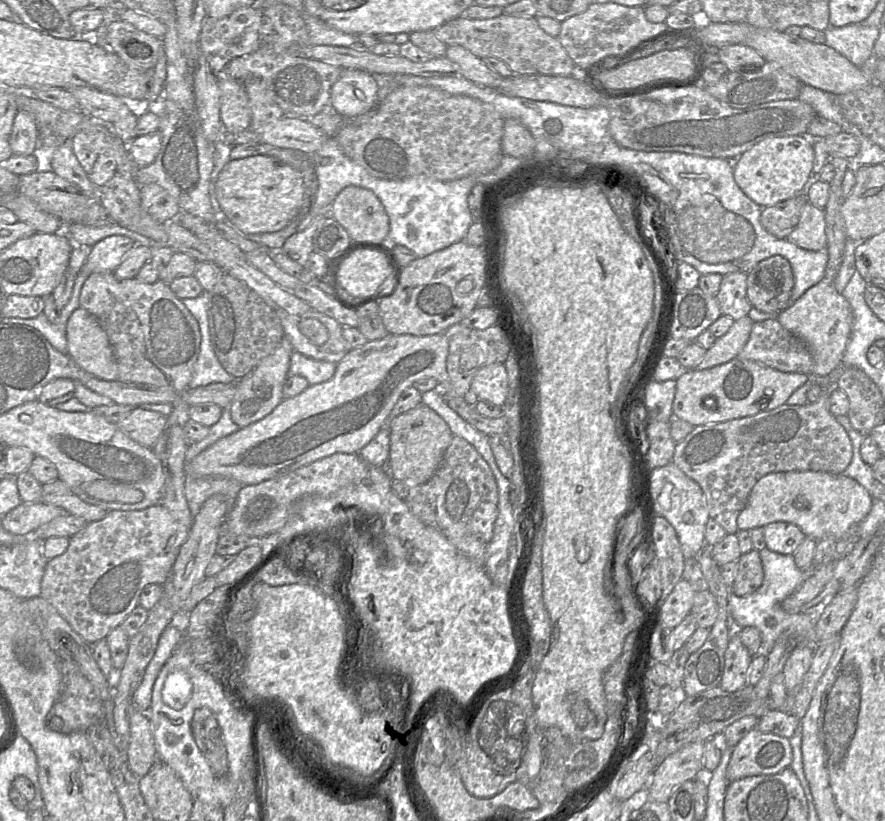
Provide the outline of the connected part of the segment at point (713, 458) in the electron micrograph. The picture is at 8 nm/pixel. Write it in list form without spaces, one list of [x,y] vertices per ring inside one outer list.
[[[821,389],[816,402],[805,405],[783,404],[775,409],[753,416],[726,422],[696,426],[679,443],[676,443],[672,462],[702,488],[709,510],[709,517],[719,523],[727,534],[738,531],[737,518],[744,509],[756,482],[772,472],[822,471],[842,474],[851,462],[852,443],[844,428],[829,411],[831,389]]]

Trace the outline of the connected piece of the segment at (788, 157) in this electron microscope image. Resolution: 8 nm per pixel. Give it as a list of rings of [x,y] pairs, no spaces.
[[[784,136],[762,140],[733,162],[734,179],[740,189],[760,207],[774,206],[804,193],[813,178],[813,141],[807,136]]]

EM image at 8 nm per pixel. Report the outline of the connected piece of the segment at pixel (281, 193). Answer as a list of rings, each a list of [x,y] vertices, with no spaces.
[[[266,155],[230,160],[219,173],[215,195],[221,213],[244,233],[277,232],[286,227],[303,204],[302,175],[288,164]]]

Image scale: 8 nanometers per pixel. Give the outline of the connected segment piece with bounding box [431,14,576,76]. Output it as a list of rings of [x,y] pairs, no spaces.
[[[502,14],[490,19],[472,19],[460,16],[431,31],[447,46],[463,46],[480,59],[487,57],[501,59],[514,75],[570,76],[576,68],[576,64],[558,38],[547,34],[541,28],[537,17],[514,17]]]

